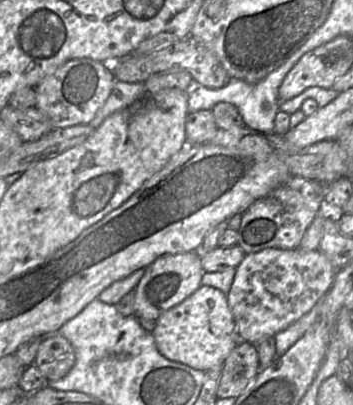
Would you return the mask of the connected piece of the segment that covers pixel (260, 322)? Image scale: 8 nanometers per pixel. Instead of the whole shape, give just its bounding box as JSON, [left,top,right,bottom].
[227,248,337,345]

